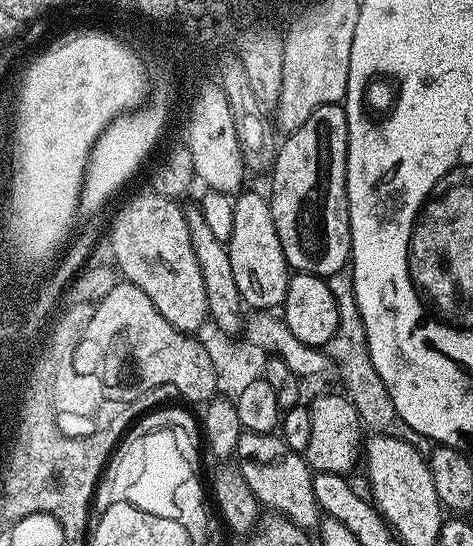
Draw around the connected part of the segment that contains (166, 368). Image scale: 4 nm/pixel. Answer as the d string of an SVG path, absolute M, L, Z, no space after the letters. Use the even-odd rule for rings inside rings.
M127 281L111 288L93 306L93 315L85 326L84 337L103 336L105 332L119 332L129 338L129 356L133 362L143 362L143 382L149 386L163 386L178 390L189 402L204 404L218 393L219 375L213 367L212 358L205 350L204 341L190 336L184 330L176 330L151 304L142 290ZM158 334L161 338L153 338Z

